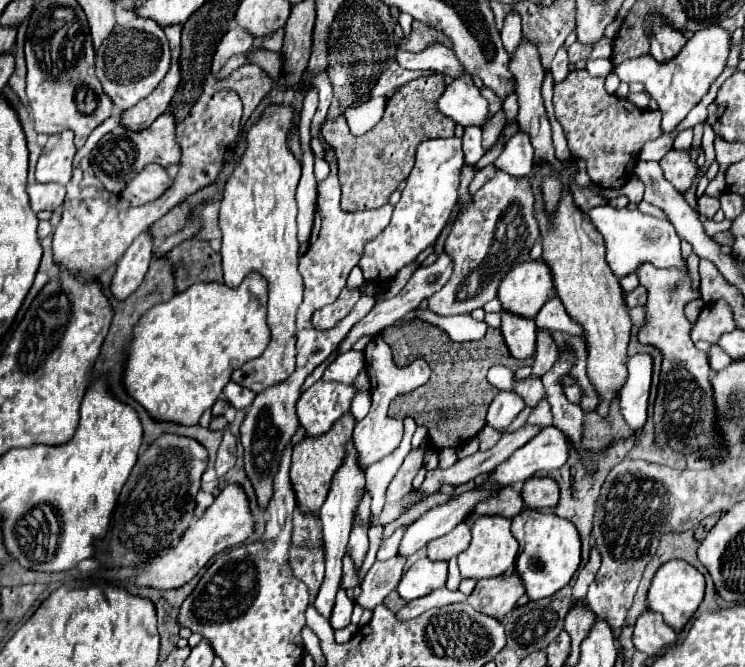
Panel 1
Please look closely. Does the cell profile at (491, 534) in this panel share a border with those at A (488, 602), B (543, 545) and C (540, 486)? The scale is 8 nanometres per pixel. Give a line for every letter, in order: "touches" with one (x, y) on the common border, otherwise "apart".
A: touches (490, 577)
B: touches (516, 541)
C: apart

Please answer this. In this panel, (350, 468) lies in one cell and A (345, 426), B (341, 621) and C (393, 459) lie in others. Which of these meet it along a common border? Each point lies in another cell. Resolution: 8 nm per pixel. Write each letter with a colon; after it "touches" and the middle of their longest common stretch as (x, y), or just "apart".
A: touches (334, 476)
B: touches (333, 605)
C: touches (365, 481)

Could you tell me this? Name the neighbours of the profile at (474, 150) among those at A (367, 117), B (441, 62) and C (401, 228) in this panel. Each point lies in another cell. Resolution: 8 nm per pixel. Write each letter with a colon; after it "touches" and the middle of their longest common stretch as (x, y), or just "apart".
A: apart
B: apart
C: touches (462, 150)

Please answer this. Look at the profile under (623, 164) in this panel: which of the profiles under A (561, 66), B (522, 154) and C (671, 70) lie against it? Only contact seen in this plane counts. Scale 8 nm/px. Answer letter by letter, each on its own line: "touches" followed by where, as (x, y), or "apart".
A: touches (564, 78)
B: apart
C: touches (660, 120)

